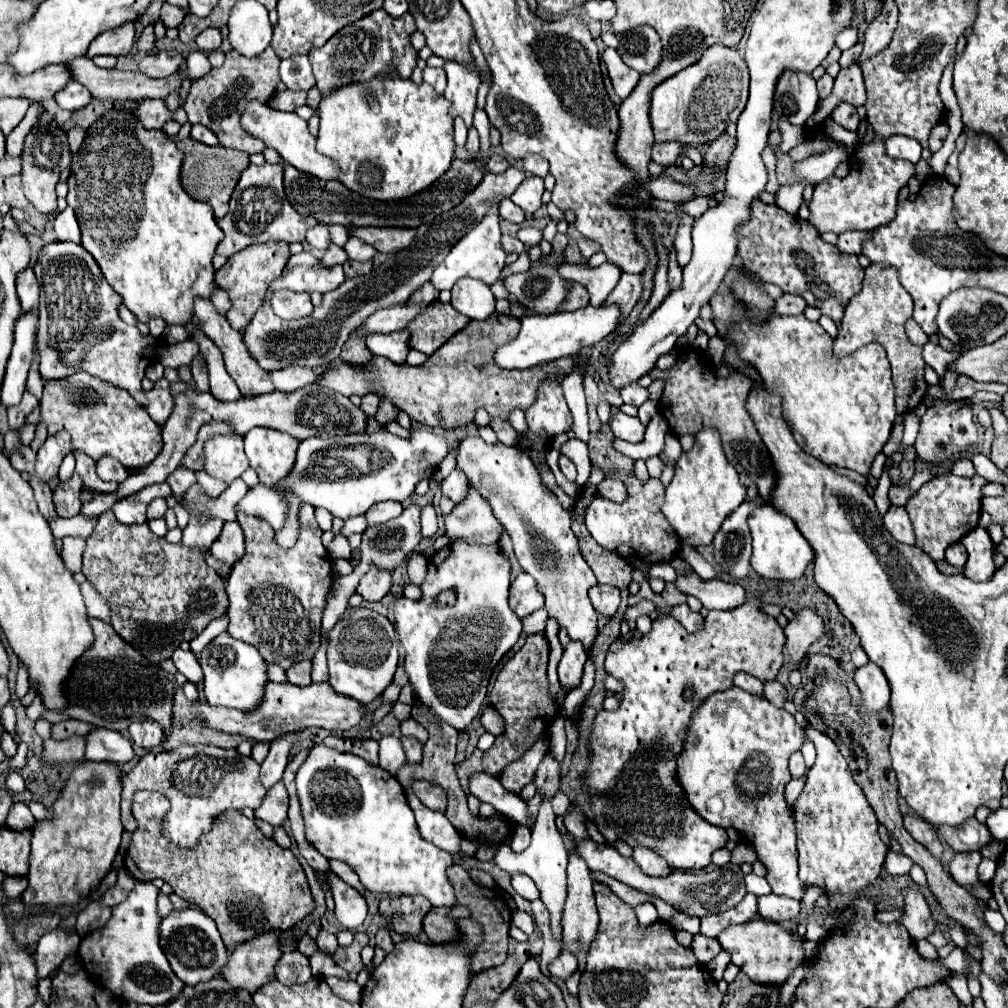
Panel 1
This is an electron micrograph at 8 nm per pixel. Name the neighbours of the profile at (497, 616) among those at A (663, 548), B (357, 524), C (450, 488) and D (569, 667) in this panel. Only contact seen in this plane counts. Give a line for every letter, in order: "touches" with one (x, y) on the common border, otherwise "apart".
A: apart
B: apart
C: apart
D: apart

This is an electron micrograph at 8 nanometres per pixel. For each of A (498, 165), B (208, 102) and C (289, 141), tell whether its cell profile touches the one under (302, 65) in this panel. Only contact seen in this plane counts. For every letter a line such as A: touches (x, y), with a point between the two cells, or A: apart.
A: apart
B: touches (278, 70)
C: apart

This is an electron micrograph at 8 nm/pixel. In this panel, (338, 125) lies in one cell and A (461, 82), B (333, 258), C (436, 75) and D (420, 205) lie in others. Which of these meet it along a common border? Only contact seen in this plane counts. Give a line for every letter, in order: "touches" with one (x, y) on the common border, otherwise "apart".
A: touches (449, 106)
B: apart
C: touches (433, 88)
D: touches (391, 200)

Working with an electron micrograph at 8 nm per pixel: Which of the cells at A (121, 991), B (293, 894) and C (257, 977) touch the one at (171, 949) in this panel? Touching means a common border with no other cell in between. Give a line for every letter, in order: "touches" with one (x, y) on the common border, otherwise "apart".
A: touches (165, 954)
B: touches (217, 928)
C: touches (225, 964)

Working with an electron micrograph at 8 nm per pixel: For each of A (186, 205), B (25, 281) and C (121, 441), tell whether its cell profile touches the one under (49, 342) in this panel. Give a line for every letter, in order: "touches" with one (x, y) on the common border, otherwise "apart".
A: touches (101, 272)
B: touches (38, 286)
C: touches (114, 386)

